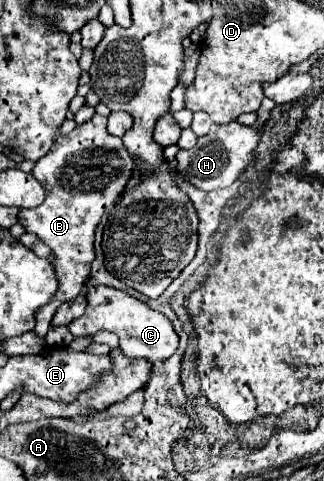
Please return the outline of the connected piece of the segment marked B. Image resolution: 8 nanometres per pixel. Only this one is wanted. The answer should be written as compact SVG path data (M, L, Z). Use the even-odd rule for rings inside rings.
M94 115L88 123L76 127L66 137L56 139L52 151L48 151L34 167L36 179L46 189L46 201L34 209L22 209L18 221L26 231L38 235L56 253L56 275L60 289L52 301L36 313L36 335L44 337L50 329L50 321L60 303L82 293L82 287L90 275L94 261L94 229L100 217L116 203L126 189L134 171L134 161L128 155L120 137L114 137L106 129L106 119Z

